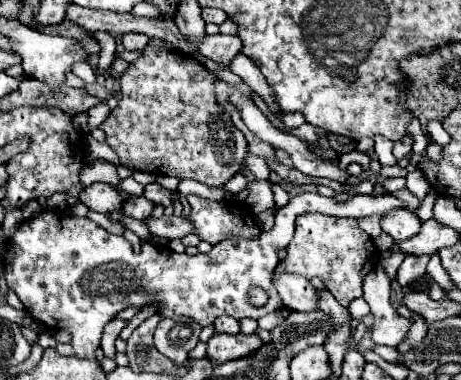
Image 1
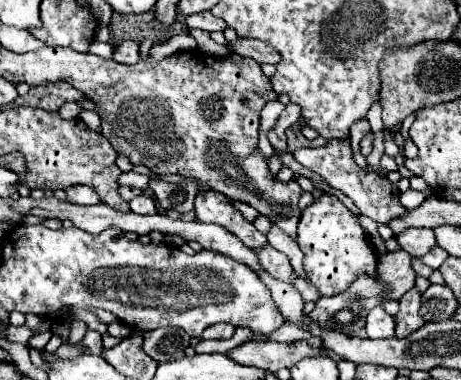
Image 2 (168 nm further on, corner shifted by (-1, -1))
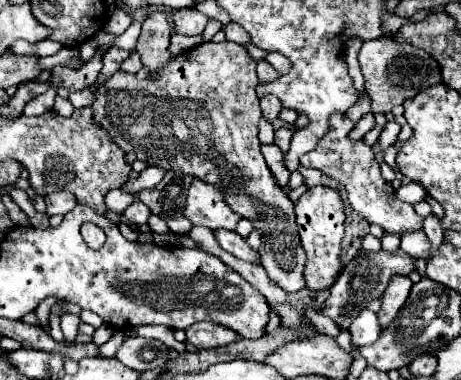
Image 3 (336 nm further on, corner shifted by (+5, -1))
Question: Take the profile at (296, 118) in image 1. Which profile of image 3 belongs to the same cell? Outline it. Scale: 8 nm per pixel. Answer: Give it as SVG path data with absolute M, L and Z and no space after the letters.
M271 94L260 99L260 107L263 117L269 122L278 118L278 115L283 108L280 99Z

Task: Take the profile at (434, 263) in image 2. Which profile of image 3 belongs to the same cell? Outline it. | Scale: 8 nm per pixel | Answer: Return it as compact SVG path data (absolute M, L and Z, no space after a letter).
M434 213L424 217L424 233L428 235L428 239L432 243L432 253L434 253L438 249L438 245L444 243L444 229L440 225L440 219Z

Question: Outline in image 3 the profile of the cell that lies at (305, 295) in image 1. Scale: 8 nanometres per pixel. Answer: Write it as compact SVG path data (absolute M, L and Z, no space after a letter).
M214 229L212 233L214 233L214 237L216 237L218 245L220 245L224 251L232 253L234 257L244 259L244 261L250 261L250 263L256 259L256 251L254 251L254 249L250 249L250 245L246 243L246 239L242 239L236 231L228 231L228 229Z

